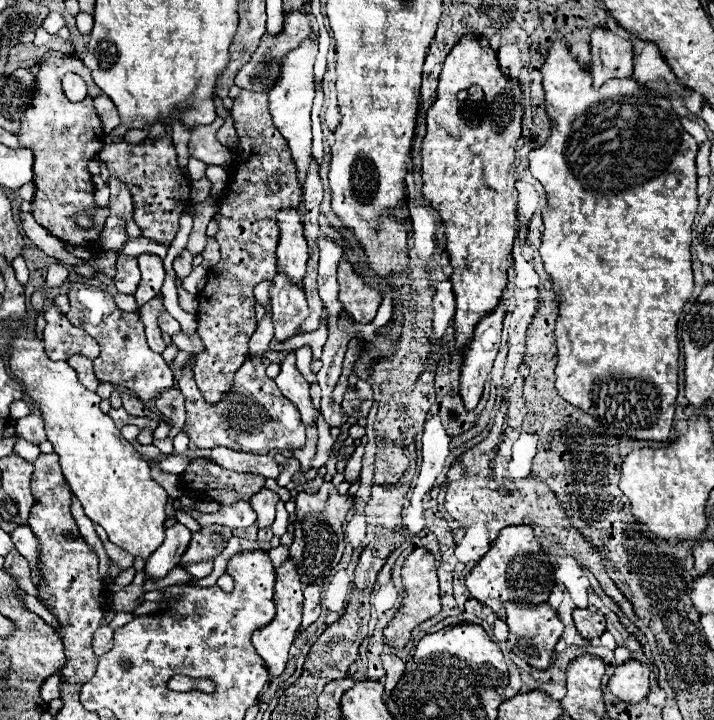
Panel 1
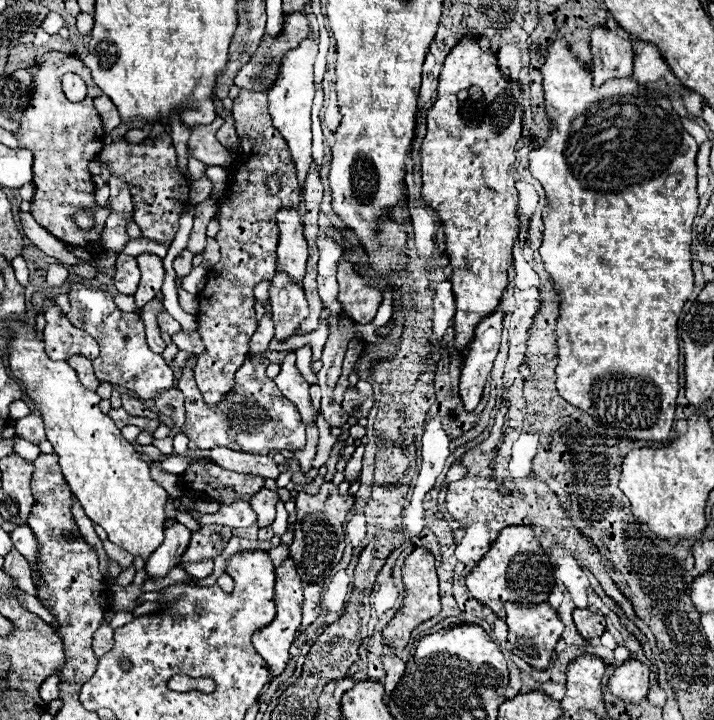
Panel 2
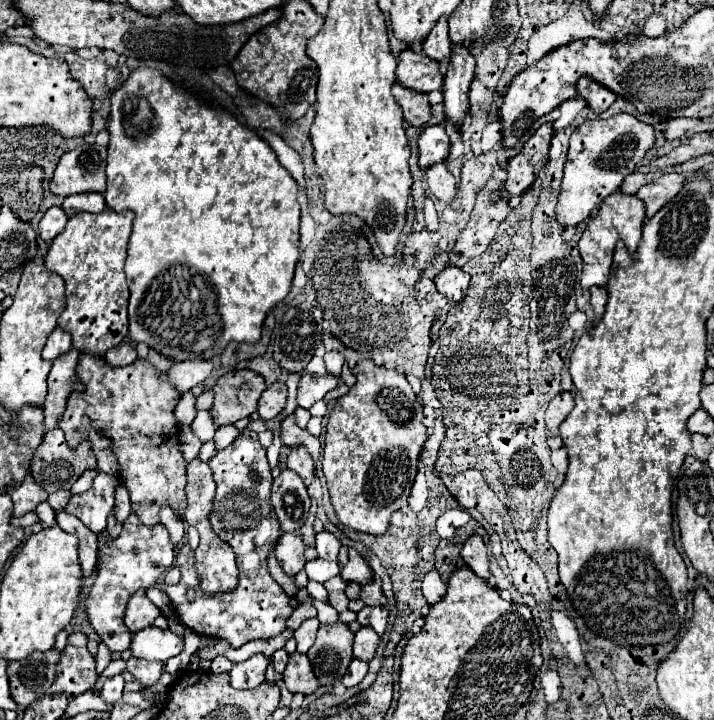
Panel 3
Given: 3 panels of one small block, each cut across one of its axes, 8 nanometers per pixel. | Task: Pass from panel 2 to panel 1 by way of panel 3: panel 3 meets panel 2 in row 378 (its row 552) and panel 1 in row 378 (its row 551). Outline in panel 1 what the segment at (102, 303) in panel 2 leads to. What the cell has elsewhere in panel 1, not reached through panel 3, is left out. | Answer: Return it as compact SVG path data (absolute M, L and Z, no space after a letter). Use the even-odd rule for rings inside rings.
M72 282L68 286L68 302L70 302L70 312L66 314L68 320L74 326L88 332L100 344L100 356L93 360L93 369L98 380L130 388L142 400L152 400L162 390L172 388L174 384L172 370L168 368L160 354L148 348L144 324L140 322L140 316L136 312L122 312L116 306L114 296L82 282Z

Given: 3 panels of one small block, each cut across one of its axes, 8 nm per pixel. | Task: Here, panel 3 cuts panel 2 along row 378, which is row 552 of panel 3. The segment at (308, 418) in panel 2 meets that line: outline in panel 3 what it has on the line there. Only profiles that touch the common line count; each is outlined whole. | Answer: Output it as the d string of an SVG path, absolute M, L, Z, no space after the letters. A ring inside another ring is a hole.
M296 530L296 532L282 534L280 542L276 544L274 556L288 576L296 576L306 564L304 550L306 550L306 544L302 542L302 532Z

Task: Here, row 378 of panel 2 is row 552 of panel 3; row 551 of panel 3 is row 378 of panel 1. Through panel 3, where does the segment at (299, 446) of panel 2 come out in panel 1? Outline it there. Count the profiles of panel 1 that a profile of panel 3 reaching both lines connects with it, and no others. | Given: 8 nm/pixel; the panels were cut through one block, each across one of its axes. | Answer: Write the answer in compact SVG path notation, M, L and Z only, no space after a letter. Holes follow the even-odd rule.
M250 356L236 372L230 392L226 392L222 400L214 406L204 402L202 392L198 390L192 378L192 372L184 368L184 374L178 380L178 386L186 396L188 418L186 418L184 430L190 436L190 450L226 446L226 448L250 452L250 454L270 454L270 452L294 450L304 446L306 426L302 426L300 412L286 396L282 396L276 382L266 376L268 364L270 360L262 356Z

